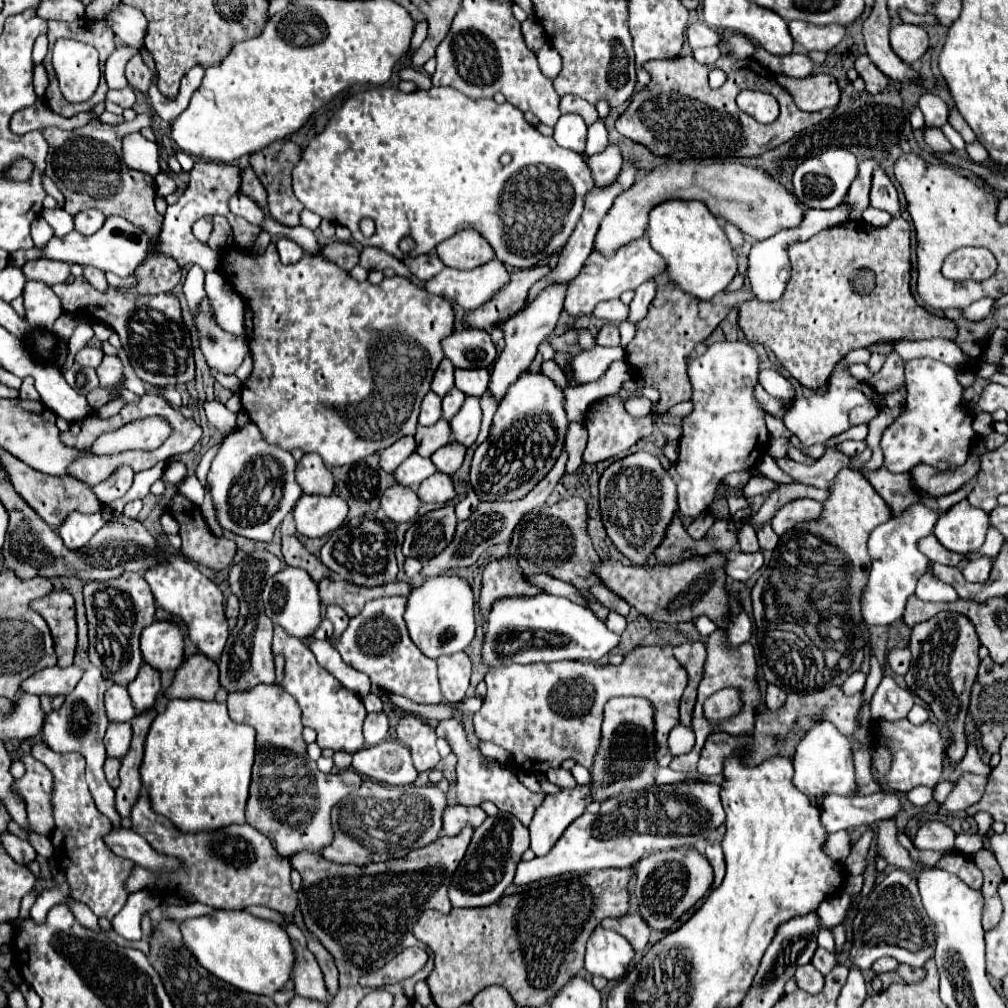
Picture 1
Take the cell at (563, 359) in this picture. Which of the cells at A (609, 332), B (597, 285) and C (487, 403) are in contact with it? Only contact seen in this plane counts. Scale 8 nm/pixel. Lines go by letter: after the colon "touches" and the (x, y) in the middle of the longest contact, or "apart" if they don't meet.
A: touches (608, 346)
B: apart
C: apart

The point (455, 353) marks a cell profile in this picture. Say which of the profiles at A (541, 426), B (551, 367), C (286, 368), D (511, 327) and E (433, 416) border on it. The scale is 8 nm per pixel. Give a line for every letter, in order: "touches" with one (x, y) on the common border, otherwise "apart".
A: apart
B: apart
C: touches (441, 346)
D: touches (495, 360)
E: apart

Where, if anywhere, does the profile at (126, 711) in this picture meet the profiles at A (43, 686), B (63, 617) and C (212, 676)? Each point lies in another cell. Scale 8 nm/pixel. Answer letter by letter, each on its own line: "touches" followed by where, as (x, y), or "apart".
A: apart
B: apart
C: apart

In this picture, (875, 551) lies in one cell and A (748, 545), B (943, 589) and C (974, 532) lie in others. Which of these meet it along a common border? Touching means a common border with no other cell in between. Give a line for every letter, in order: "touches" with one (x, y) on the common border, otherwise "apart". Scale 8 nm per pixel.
A: apart
B: touches (919, 580)
C: touches (935, 522)

